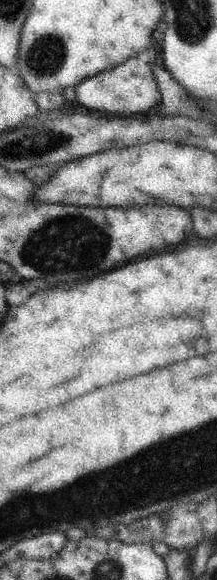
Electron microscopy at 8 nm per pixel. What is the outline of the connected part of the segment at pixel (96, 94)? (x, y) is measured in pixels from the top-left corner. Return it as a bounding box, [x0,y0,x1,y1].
[72,58,161,117]

